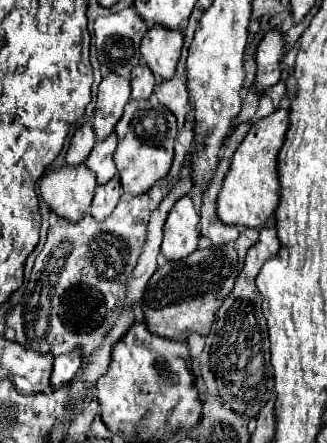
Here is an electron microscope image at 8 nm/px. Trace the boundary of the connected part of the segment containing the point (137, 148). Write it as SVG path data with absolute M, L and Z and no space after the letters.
M137 65L137 69L133 69L131 73L131 97L135 101L127 103L123 117L115 125L119 143L113 153L113 161L117 165L123 191L135 197L147 193L159 179L163 179L173 163L173 141L177 135L175 115L153 101L141 101L151 97L153 87L155 87L155 77L151 69L147 65Z

